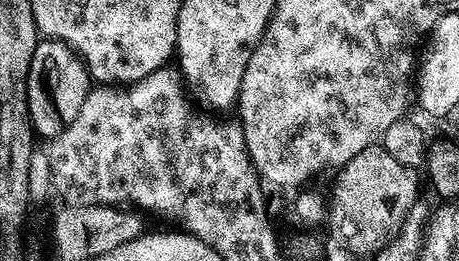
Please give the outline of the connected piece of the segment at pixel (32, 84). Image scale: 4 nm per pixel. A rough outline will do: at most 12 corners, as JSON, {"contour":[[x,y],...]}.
{"contour":[[65,41],[30,59],[32,128],[51,139],[82,111],[88,68]]}

